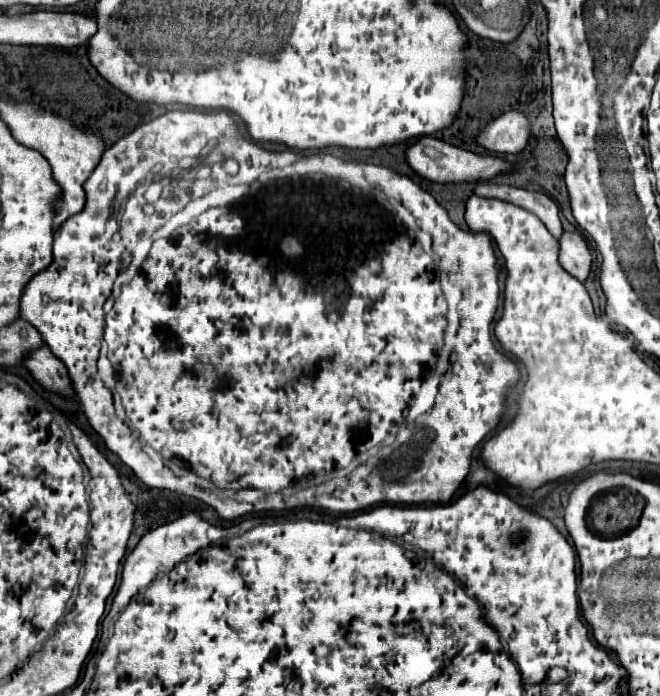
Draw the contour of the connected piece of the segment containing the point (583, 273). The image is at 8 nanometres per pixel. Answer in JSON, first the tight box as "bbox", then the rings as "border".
{"bbox":[559,233,591,283],"border":[[[563,233],[559,239],[561,251],[559,251],[559,261],[567,273],[571,273],[575,279],[581,283],[587,281],[591,273],[591,251],[587,247],[587,241],[579,233]]]}

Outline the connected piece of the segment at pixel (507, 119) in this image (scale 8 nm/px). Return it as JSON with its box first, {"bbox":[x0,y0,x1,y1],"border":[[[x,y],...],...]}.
{"bbox":[477,111,531,155],"border":[[[509,111],[497,117],[491,125],[487,125],[481,133],[477,143],[481,147],[487,147],[489,151],[501,153],[501,155],[513,155],[519,153],[531,137],[529,131],[529,119],[521,111]]]}

